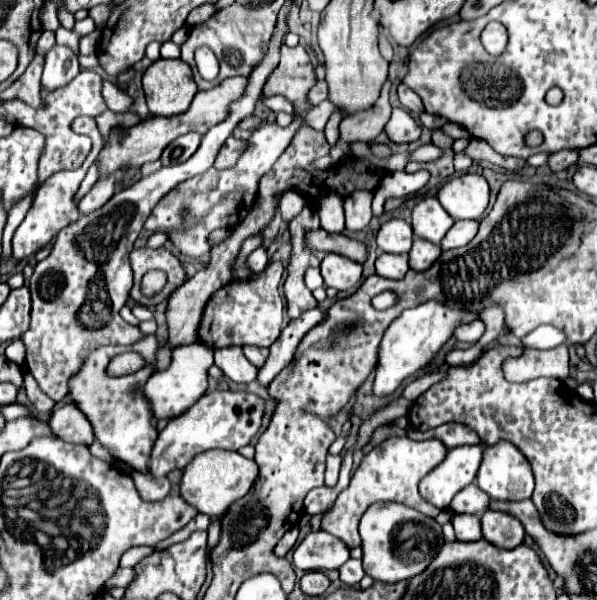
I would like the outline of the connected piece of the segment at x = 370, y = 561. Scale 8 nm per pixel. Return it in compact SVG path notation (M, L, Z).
M375 502L369 506L361 518L359 534L363 540L363 568L373 580L381 582L399 582L421 574L443 544L437 520L395 502Z

